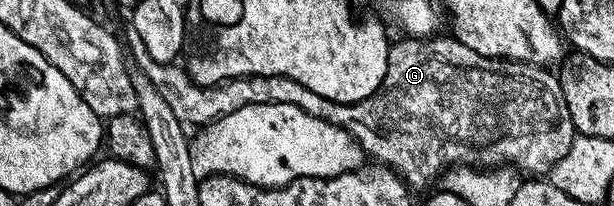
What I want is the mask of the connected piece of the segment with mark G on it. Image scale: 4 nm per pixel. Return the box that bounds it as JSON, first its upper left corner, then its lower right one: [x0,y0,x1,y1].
[128,35,576,186]

